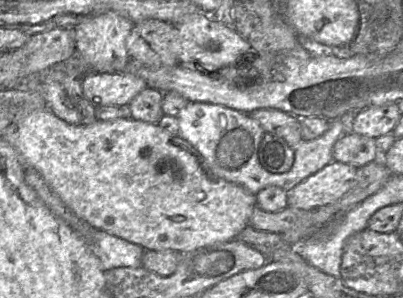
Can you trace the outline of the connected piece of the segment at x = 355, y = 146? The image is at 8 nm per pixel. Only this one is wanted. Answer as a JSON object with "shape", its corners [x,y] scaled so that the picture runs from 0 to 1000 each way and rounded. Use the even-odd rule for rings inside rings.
{"shape":[[[868,446],[844,463],[829,487],[826,537],[896,560],[943,534],[928,463]]]}

